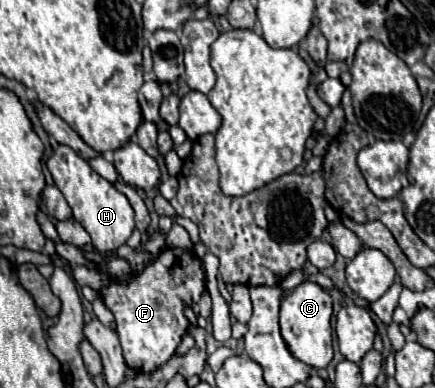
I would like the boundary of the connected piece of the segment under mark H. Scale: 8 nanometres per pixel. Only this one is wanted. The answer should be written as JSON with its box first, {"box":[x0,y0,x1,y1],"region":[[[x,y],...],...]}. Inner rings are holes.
{"box":[46,144,134,254],"region":[[[60,144],[46,164],[54,178],[54,184],[58,186],[58,190],[64,194],[66,202],[70,204],[74,220],[90,234],[92,238],[90,244],[94,246],[94,250],[104,254],[124,246],[134,230],[134,210],[128,198],[120,194],[108,180],[98,176],[90,168],[90,164],[84,158],[80,158],[70,146]]]}

